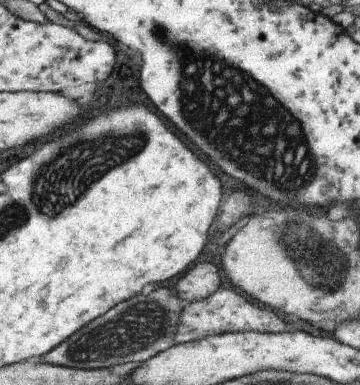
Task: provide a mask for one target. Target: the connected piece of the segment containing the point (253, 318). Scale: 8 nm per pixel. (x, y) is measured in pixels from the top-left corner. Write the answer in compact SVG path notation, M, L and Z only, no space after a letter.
M219 288L211 297L195 301L183 309L181 323L175 333L175 341L184 344L229 332L283 333L287 331L287 327L287 323L275 311L251 303L245 295L239 295L234 288Z

